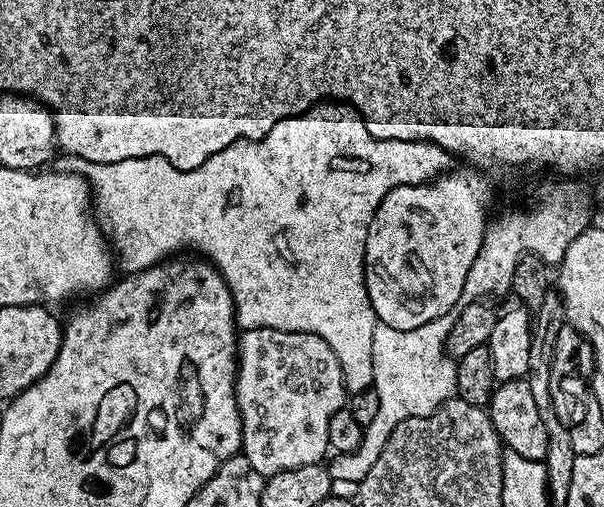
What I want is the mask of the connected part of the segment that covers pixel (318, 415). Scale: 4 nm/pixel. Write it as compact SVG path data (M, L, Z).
M247 329L240 334L237 343L237 406L241 412L241 453L251 463L251 467L255 467L255 471L259 471L259 475L263 478L270 478L276 473L283 471L291 471L295 464L293 458L293 437L321 437L328 438L329 424L331 423L331 415L335 415L335 411L346 408L347 394L345 391L345 380L343 379L343 371L339 359L335 355L335 351L331 351L331 347L319 335L314 333L292 333L291 331L279 331L278 329Z

